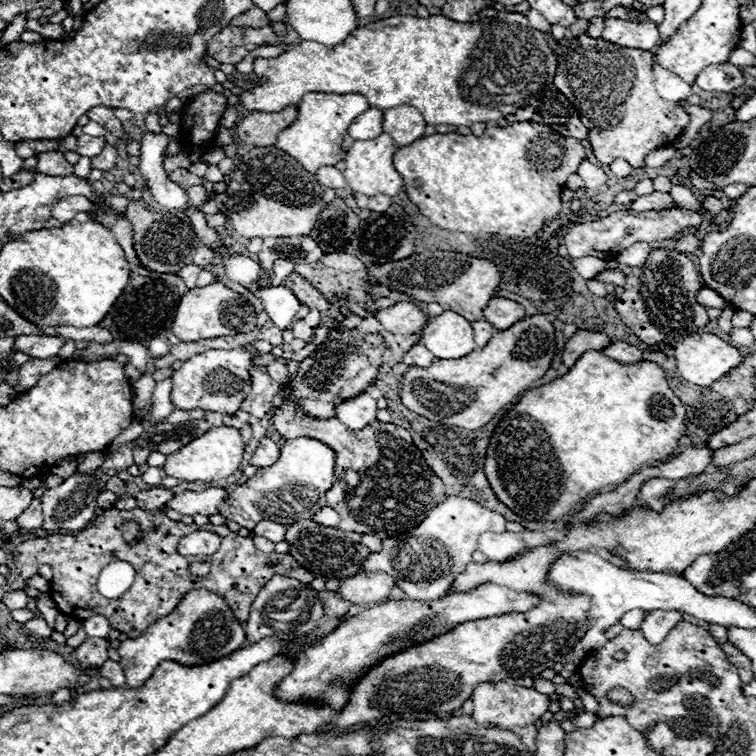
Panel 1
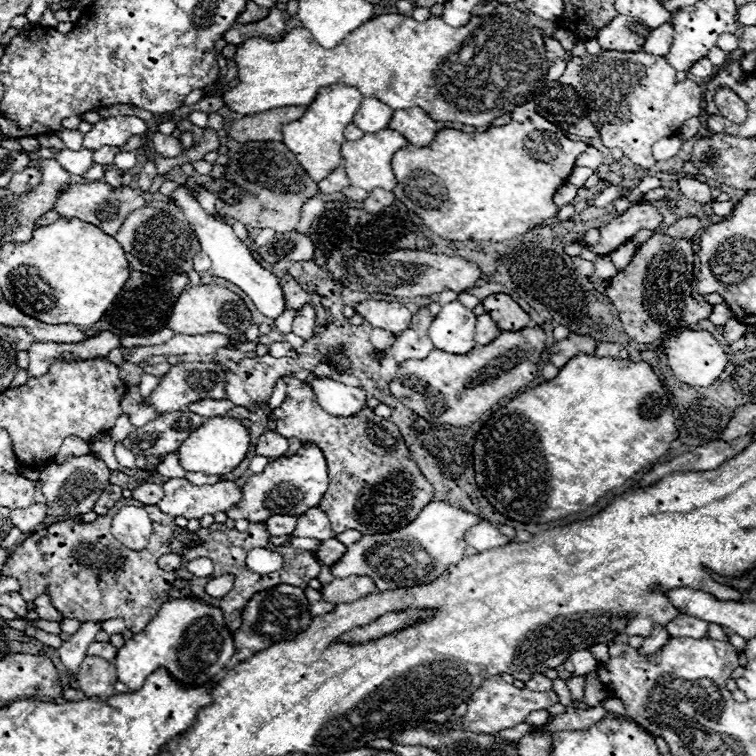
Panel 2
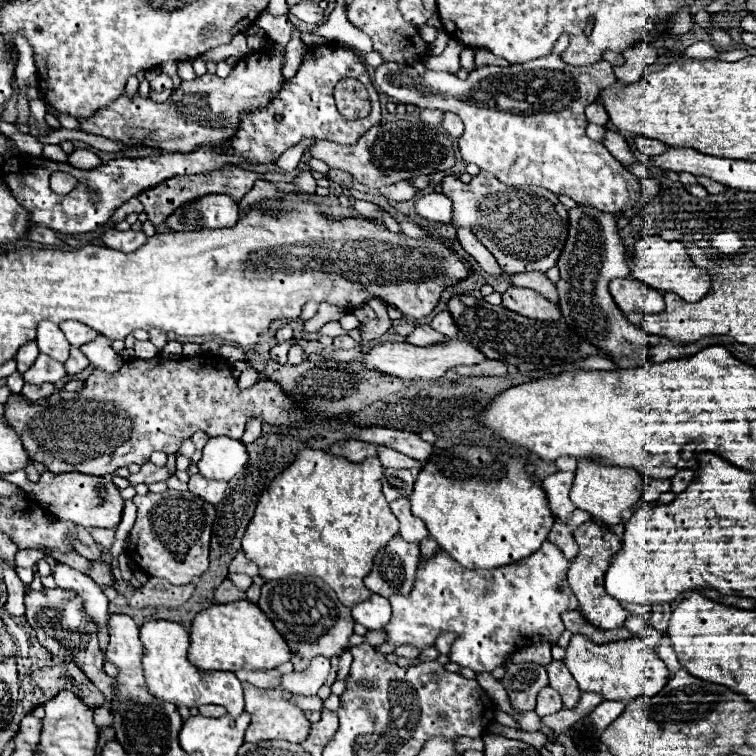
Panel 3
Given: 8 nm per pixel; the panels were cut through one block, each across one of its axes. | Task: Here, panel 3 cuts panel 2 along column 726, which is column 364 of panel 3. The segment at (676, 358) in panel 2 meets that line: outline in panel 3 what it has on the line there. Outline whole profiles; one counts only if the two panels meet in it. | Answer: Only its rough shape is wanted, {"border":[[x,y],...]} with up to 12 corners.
{"border":[[466,340],[438,346],[384,342],[368,368],[402,380],[436,380],[486,356]]}

